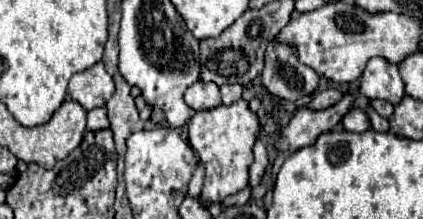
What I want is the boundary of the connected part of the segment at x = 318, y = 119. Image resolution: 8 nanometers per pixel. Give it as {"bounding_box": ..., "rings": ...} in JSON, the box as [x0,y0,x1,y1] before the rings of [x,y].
{"bounding_box":[277,94,355,152],"rings":[[[345,94],[343,100],[339,100],[337,104],[325,110],[299,108],[291,118],[289,126],[281,132],[277,148],[293,152],[293,150],[311,146],[321,134],[333,130],[341,122],[341,118],[351,110],[353,102],[355,102],[355,96]]]}

